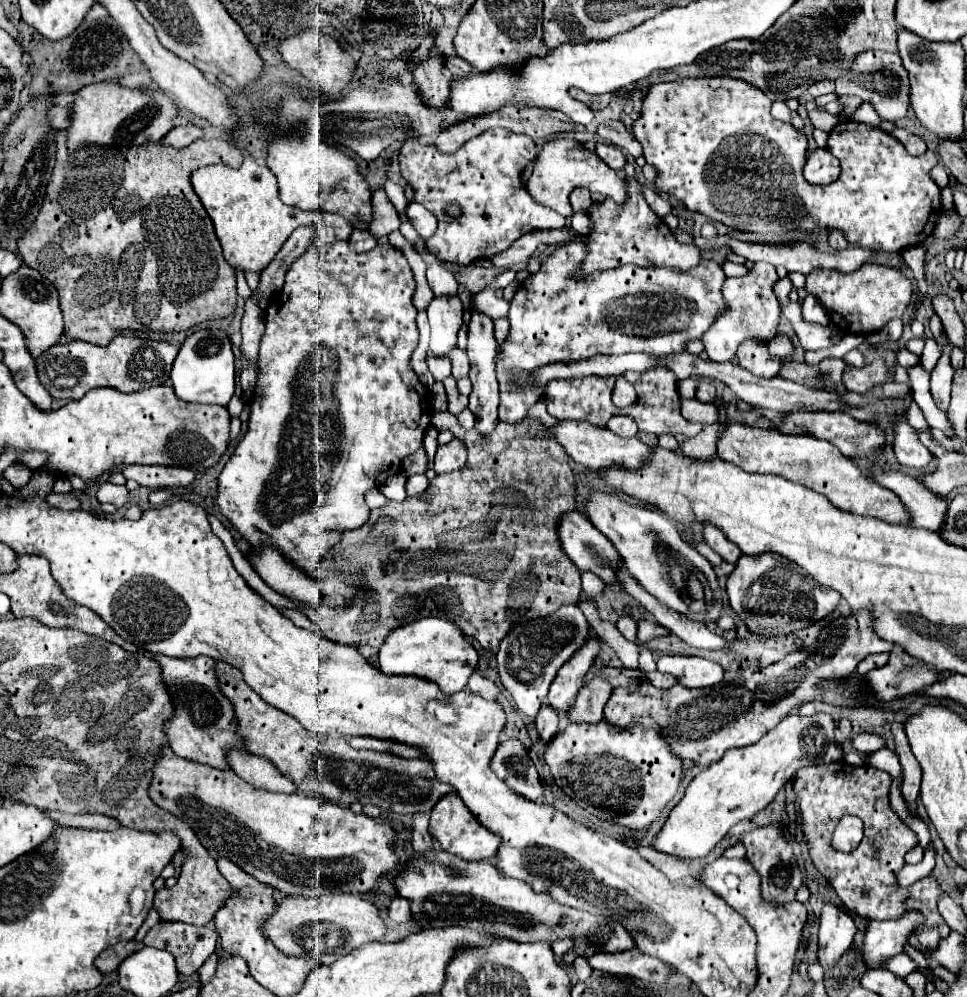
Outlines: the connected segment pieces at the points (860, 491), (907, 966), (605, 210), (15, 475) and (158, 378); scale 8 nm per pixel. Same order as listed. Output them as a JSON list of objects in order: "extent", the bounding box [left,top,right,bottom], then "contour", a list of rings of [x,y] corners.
[{"extent":[717,423,911,525],"contour":[[[731,423],[719,433],[717,457],[731,461],[751,473],[771,473],[799,483],[819,495],[825,495],[835,507],[849,513],[877,517],[895,525],[907,525],[911,521],[901,499],[893,491],[887,491],[873,479],[869,479],[869,475],[855,467],[855,463],[847,459],[833,443],[811,435],[785,435],[775,429]]]},{"extent":[887,953,919,977],"contour":[[[901,953],[901,955],[897,955],[895,959],[891,959],[891,963],[887,963],[887,969],[893,971],[895,975],[899,975],[899,977],[907,977],[909,973],[919,971],[919,965],[917,965],[909,955]]]},{"extent":[579,181,701,275],"contour":[[[627,181],[627,187],[631,187],[631,203],[627,207],[615,207],[611,199],[605,199],[603,203],[593,203],[587,209],[587,215],[591,219],[591,233],[585,237],[585,243],[589,247],[589,255],[579,265],[579,271],[583,275],[615,269],[619,265],[647,265],[647,267],[671,267],[671,269],[693,269],[701,263],[701,251],[695,243],[681,245],[671,229],[661,223],[661,219],[649,209],[647,201],[643,199],[641,187],[637,181]]]},{"extent":[3,469,31,487],"contour":[[[7,469],[3,475],[13,487],[25,487],[31,479],[31,469]]]},{"extent":[35,335,177,399],"contour":[[[117,335],[109,347],[95,347],[85,341],[57,343],[35,359],[35,367],[41,385],[53,399],[81,399],[87,391],[97,387],[115,387],[123,393],[135,393],[163,385],[169,379],[177,351],[177,345]]]}]

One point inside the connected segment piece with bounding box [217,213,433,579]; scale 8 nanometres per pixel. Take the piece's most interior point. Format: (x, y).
(337, 408)

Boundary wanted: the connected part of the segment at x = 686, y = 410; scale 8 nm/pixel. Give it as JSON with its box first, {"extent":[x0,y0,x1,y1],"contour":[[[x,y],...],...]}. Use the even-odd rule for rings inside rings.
{"extent":[681,399,719,425],"contour":[[[683,399],[681,401],[681,415],[687,421],[701,423],[701,425],[719,423],[719,407],[713,403],[703,403],[699,399]]]}

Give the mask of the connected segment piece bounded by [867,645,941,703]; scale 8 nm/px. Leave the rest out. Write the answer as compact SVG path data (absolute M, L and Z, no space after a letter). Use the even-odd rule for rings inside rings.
M897 645L891 651L889 663L867 673L867 679L871 679L871 687L875 687L875 695L879 695L883 703L895 703L899 697L929 687L939 679L939 675L939 669L917 657L911 657L903 647Z

